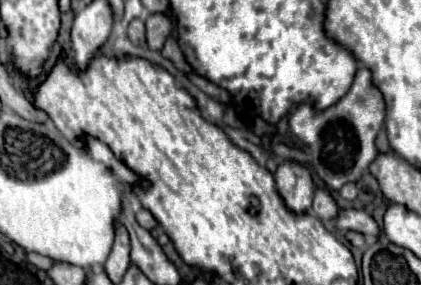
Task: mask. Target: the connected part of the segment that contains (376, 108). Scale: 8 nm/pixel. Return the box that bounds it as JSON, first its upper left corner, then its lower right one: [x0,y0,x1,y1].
[288,68,384,190]

